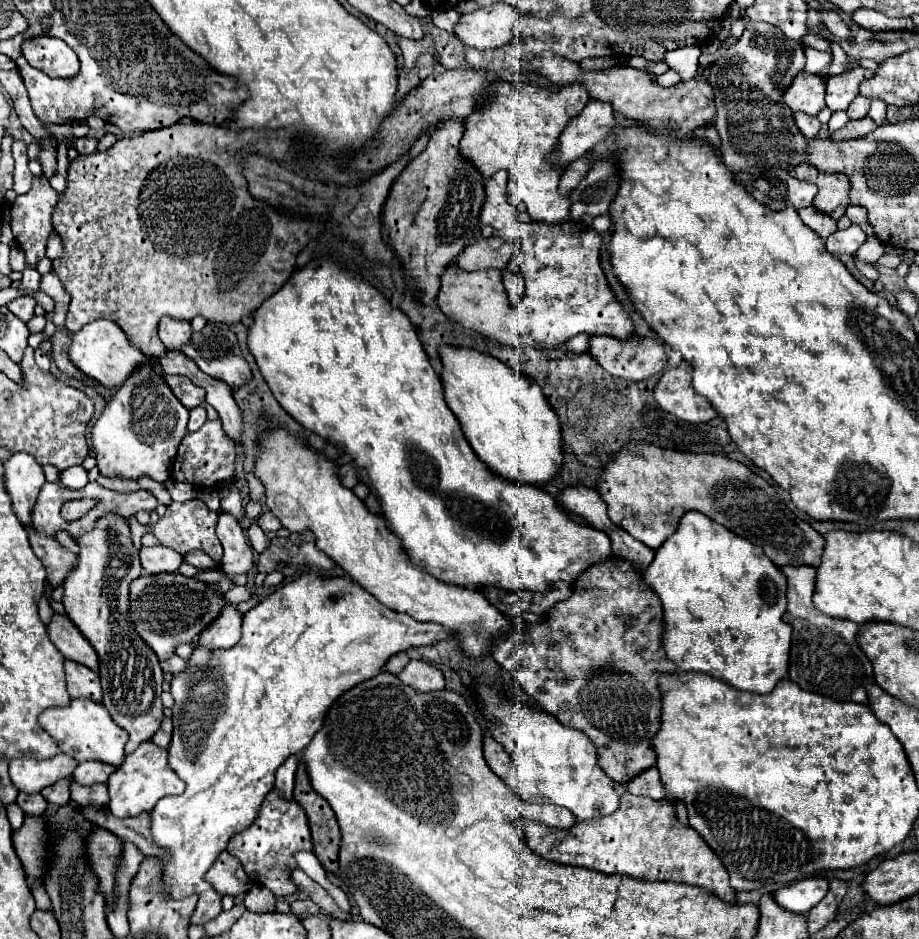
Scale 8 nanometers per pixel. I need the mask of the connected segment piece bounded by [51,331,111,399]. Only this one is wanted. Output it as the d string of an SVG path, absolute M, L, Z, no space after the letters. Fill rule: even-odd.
M55 333L53 335L53 339L51 339L51 343L53 343L53 361L57 363L57 367L61 369L61 371L65 371L67 375L73 375L73 377L77 377L77 379L81 379L81 381L85 381L87 385L95 385L97 387L97 391L107 399L109 395L111 395L111 391L107 391L105 387L101 387L101 385L97 385L95 381L91 381L89 377L85 377L75 365L71 365L71 361L69 361L69 357L67 357L67 345L69 345L69 335L67 333Z

